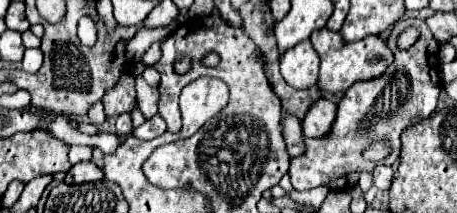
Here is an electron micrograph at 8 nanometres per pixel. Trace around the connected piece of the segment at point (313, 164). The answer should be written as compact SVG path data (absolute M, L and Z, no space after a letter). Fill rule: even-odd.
M413 17L413 19L401 19L395 23L387 37L387 47L393 51L393 63L387 67L387 71L379 79L371 81L357 81L353 87L345 91L345 97L339 103L335 127L331 129L331 135L327 139L305 139L307 151L298 157L291 158L288 174L291 184L297 191L304 191L331 185L331 187L343 187L353 189L357 185L357 179L363 171L373 171L377 163L365 161L361 151L373 141L373 139L389 139L391 141L391 155L385 157L385 165L393 165L399 159L401 153L401 131L423 119L429 117L435 107L441 93L441 77L439 77L439 43L431 35L425 19ZM401 25L415 25L421 31L419 41L407 49L401 51L395 45L397 35L401 33Z

